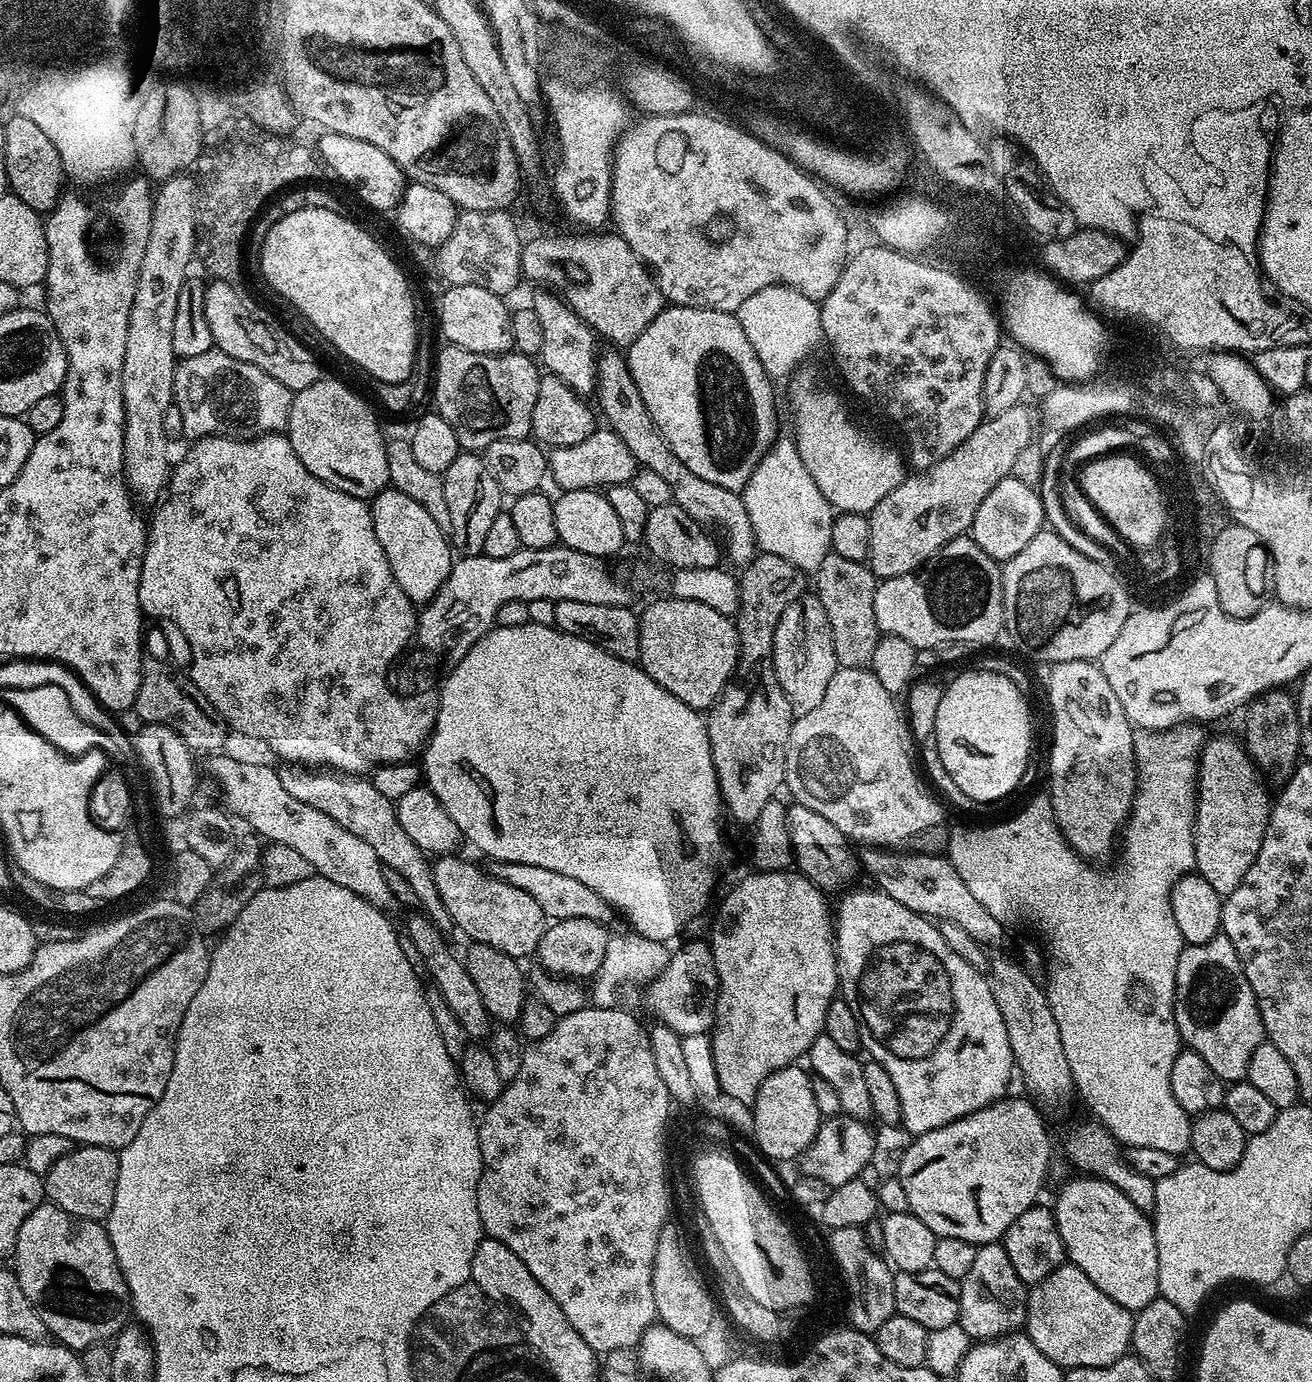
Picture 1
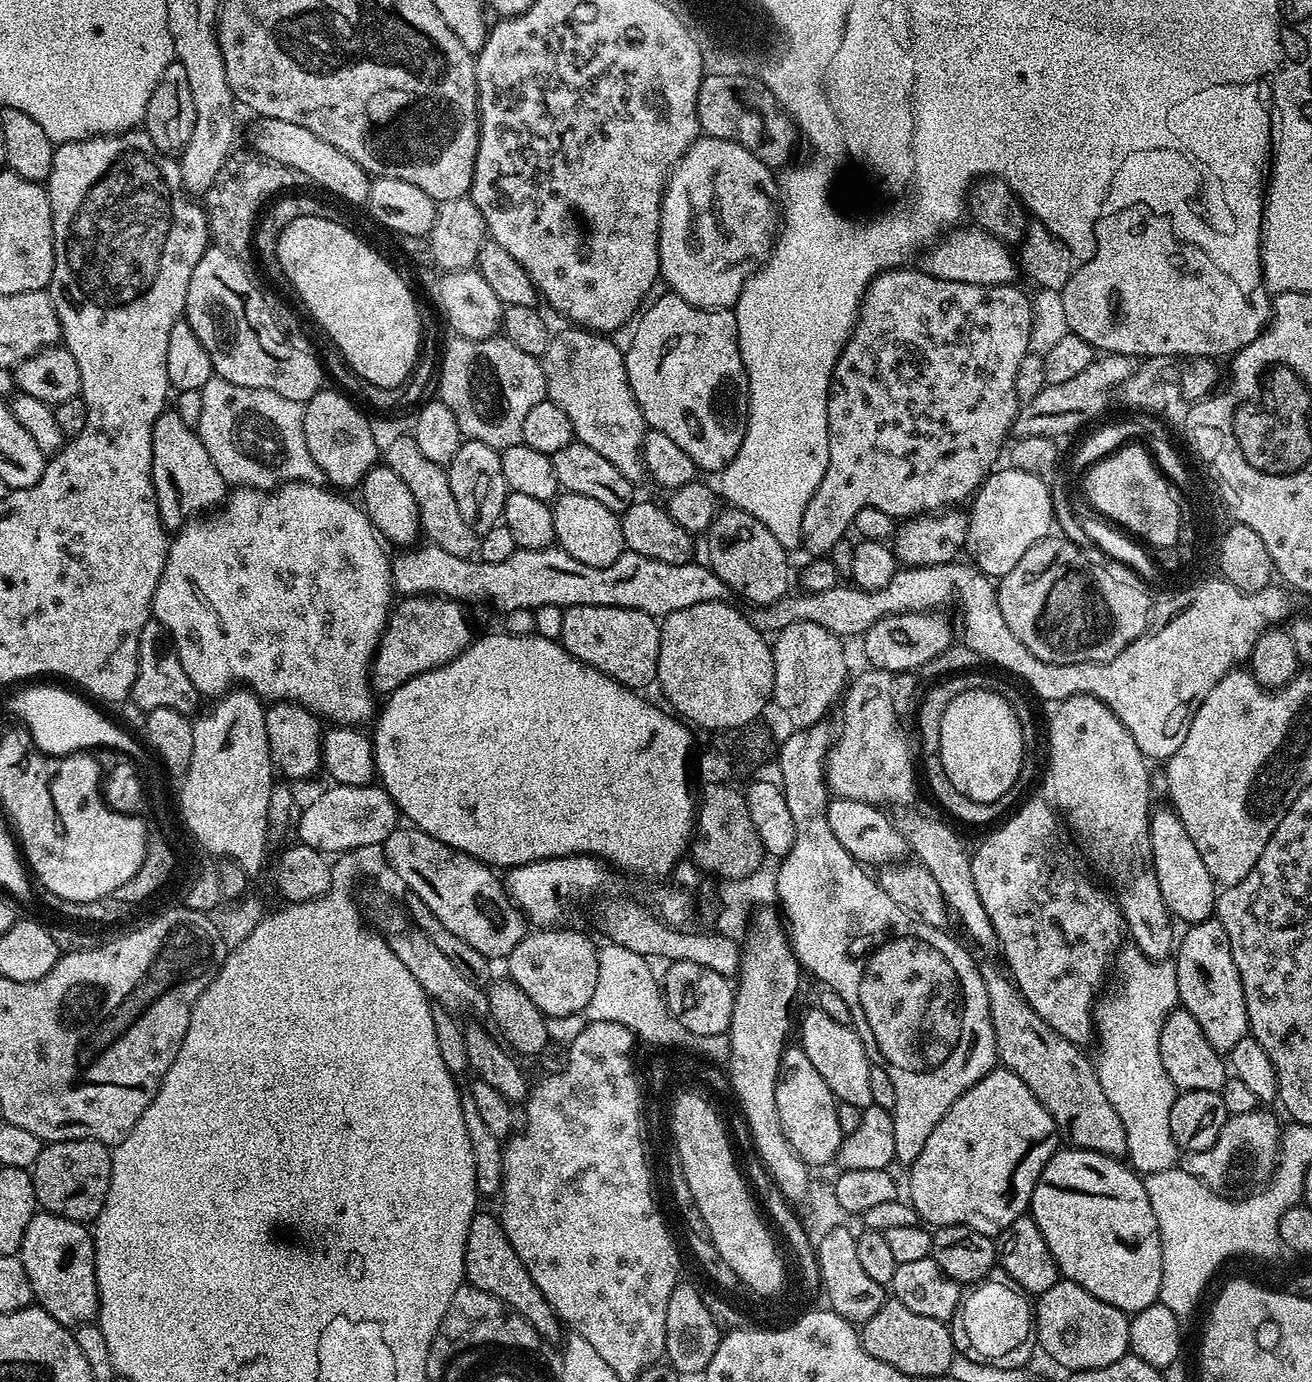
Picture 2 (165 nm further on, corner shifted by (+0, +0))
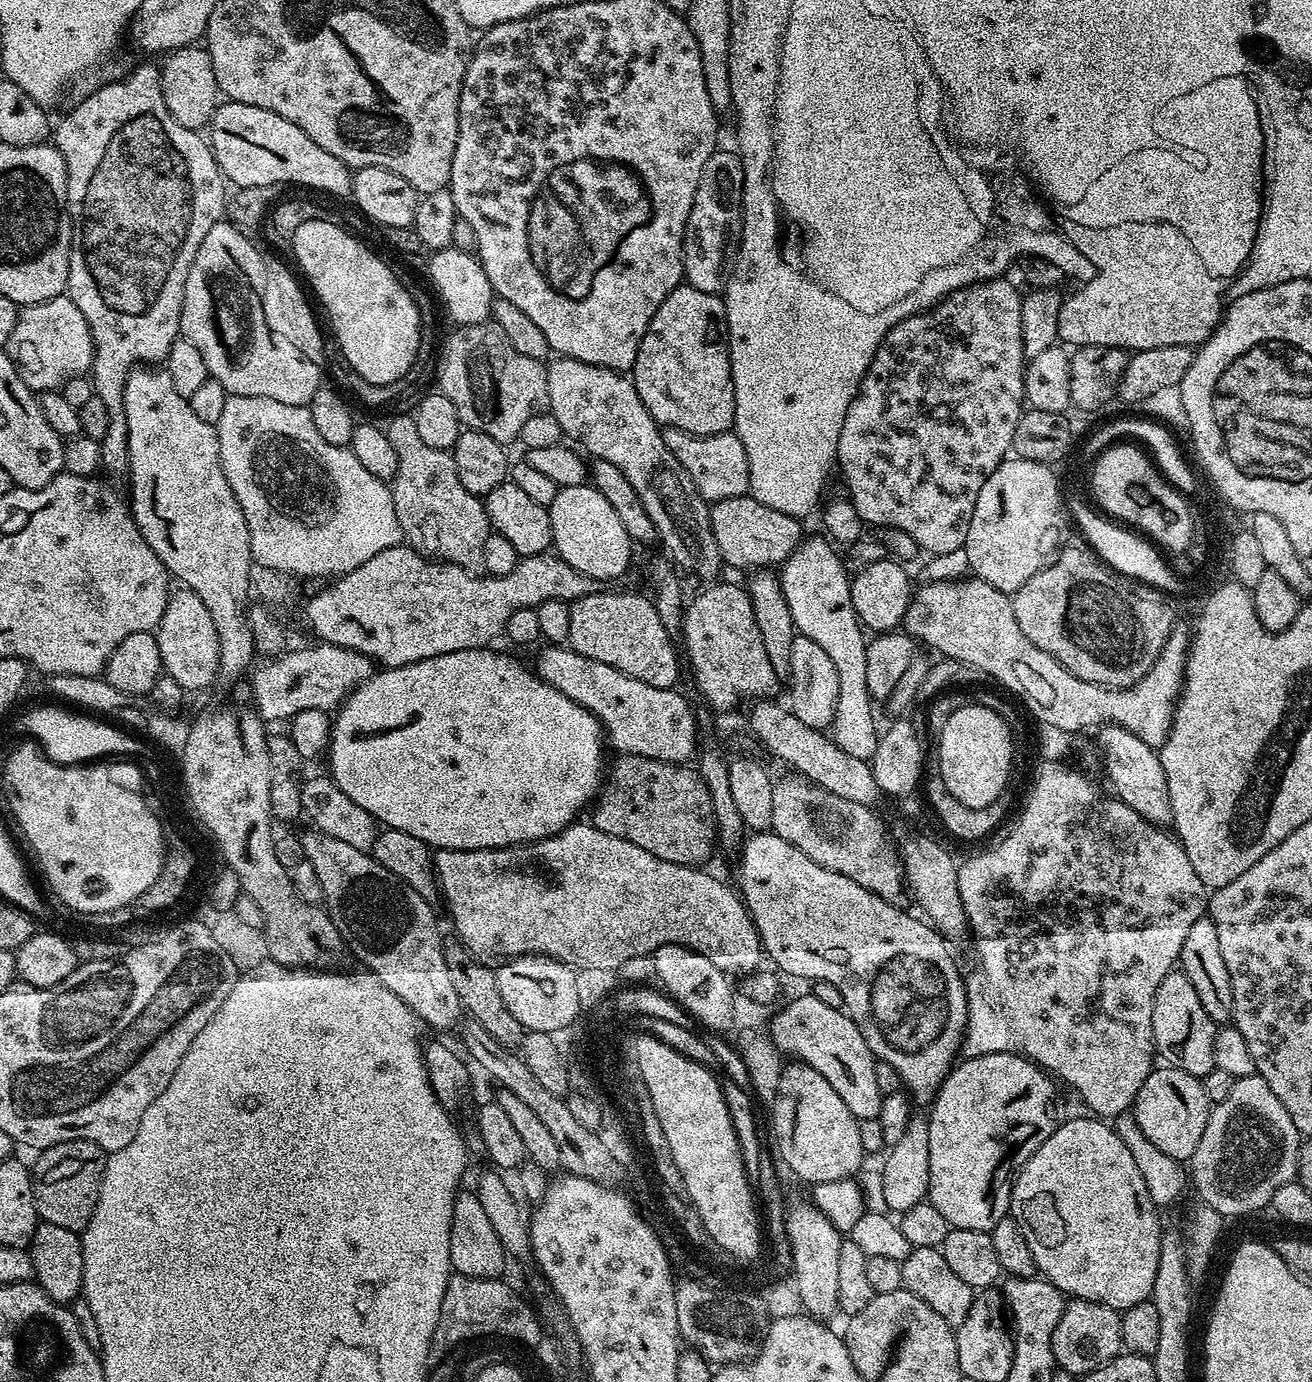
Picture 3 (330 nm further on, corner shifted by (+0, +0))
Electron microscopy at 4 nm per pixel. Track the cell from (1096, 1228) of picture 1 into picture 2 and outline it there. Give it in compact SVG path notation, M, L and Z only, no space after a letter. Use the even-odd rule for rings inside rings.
M1073 1146L1061 1147L1052 1155L1050 1162L1046 1162L1046 1166L1034 1186L1030 1215L1032 1221L1038 1226L1038 1230L1042 1230L1042 1238L1046 1238L1046 1246L1050 1246L1050 1254L1054 1254L1054 1262L1063 1279L1082 1286L1082 1290L1090 1290L1090 1294L1094 1294L1094 1298L1129 1314L1146 1310L1146 1306L1159 1301L1160 1287L1162 1286L1162 1242L1158 1234L1158 1218L1154 1218L1154 1209L1150 1206L1150 1198L1146 1194L1143 1179L1123 1159L1107 1156L1106 1153L1096 1153L1092 1149Z

